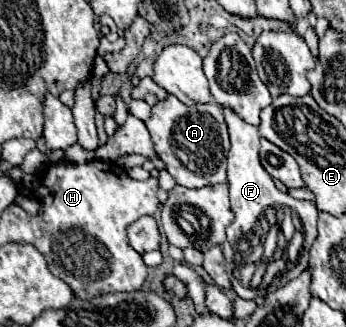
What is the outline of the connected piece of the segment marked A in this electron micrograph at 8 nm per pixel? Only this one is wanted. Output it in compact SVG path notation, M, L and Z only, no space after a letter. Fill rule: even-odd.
M168 95L152 105L152 115L144 121L144 125L152 137L156 157L166 165L166 171L178 185L196 189L226 181L226 155L230 141L220 105L204 103L188 107L178 97Z

